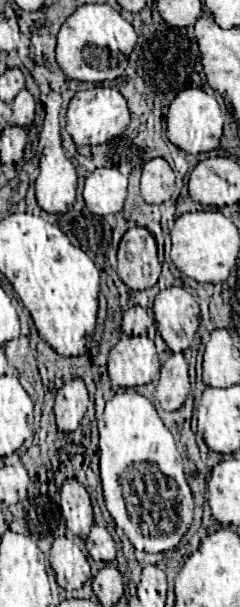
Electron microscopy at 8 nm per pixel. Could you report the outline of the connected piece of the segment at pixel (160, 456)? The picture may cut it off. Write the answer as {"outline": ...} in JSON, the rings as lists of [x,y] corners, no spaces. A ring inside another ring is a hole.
{"outline":[[[134,390],[106,402],[98,422],[100,476],[106,508],[136,550],[166,552],[178,546],[192,524],[194,500],[182,470],[176,440],[160,420],[154,404]],[[184,492],[184,500],[180,500]]]}

